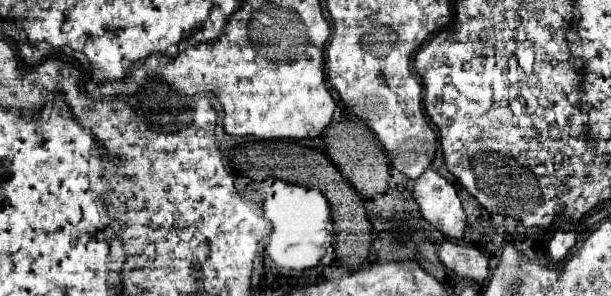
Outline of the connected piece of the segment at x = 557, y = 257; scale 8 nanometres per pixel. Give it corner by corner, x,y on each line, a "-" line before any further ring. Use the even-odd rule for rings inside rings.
557,229
555,235
549,241
549,257
553,261
563,261
569,250
575,246
578,239
578,233
567,233

